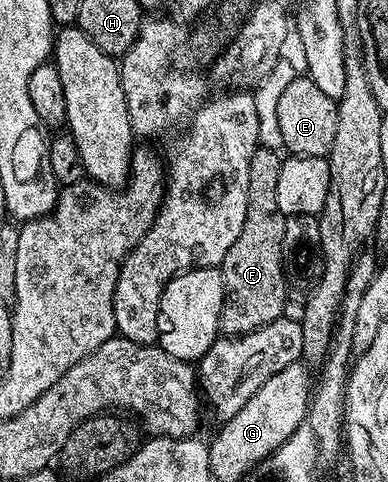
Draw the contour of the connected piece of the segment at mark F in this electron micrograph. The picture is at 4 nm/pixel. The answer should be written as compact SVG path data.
M265 145L258 146L251 159L251 177L247 181L247 217L243 221L243 229L239 237L235 237L235 245L227 249L227 257L221 262L221 276L225 286L225 308L221 314L221 335L232 337L246 335L263 325L273 323L285 313L287 284L283 269L283 229L286 215L279 209L279 169L282 156L276 155Z

